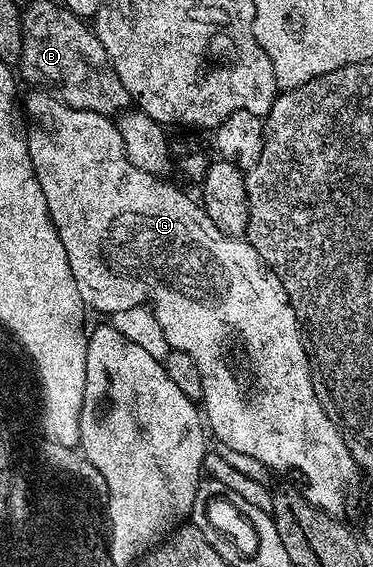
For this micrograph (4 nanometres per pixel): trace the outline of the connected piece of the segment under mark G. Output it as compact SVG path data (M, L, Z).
M31 93L25 99L25 126L27 129L27 144L29 145L29 161L33 161L33 173L41 185L41 193L45 193L45 205L49 205L49 217L61 237L61 245L65 245L65 257L69 257L69 269L73 273L73 281L77 281L77 293L81 293L81 301L84 308L95 311L104 311L104 316L109 317L126 307L141 307L149 305L152 315L155 316L157 325L161 325L161 333L165 333L165 341L172 351L184 351L193 357L193 365L197 365L197 373L201 373L201 385L203 386L202 410L205 412L205 423L211 431L220 439L223 447L233 449L237 453L245 453L249 457L257 457L257 461L267 464L272 472L280 471L288 475L288 480L294 481L299 490L315 507L336 517L342 516L343 506L347 503L347 490L351 482L357 476L357 468L337 425L329 421L325 409L321 409L321 401L317 401L317 393L313 389L311 380L311 363L307 359L307 348L301 330L301 324L281 281L269 269L269 265L253 249L246 238L237 235L226 235L209 221L202 206L195 203L179 187L166 183L166 178L158 175L144 173L137 169L133 161L123 148L121 133L114 118L82 111L64 105L60 99L47 93Z

